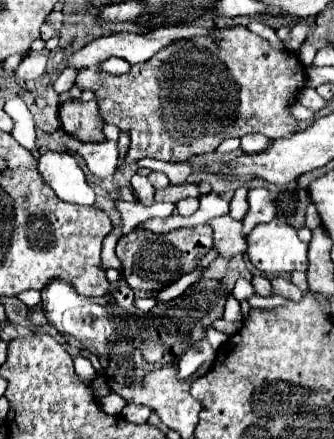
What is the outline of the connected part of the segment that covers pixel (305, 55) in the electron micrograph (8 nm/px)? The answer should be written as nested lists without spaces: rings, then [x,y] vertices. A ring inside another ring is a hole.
[[[304,42],[298,56],[300,56],[300,62],[302,62],[304,66],[310,66],[312,60],[314,60],[314,56],[316,56],[316,48],[314,48],[310,42]]]

